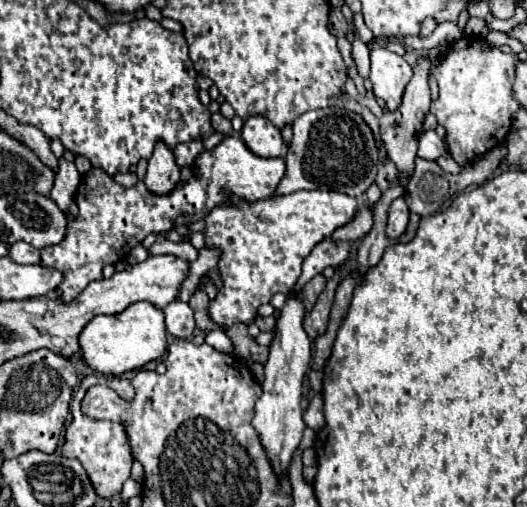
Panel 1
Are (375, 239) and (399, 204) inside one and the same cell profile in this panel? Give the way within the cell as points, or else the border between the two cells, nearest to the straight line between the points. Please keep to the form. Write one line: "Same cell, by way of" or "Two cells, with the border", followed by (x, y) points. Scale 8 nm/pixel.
Two cells, with the border (392, 242), (386, 236), (385, 233), (388, 208), (390, 207), (390, 204), (394, 200), (396, 200), (396, 198), (403, 197)

